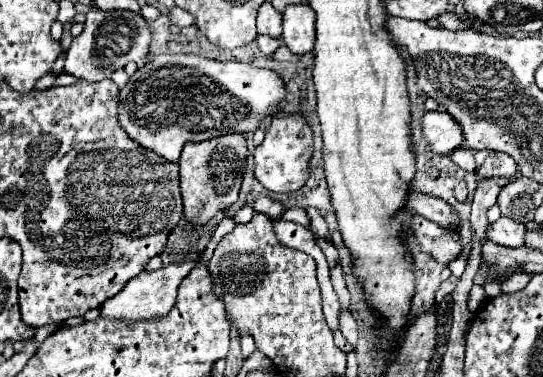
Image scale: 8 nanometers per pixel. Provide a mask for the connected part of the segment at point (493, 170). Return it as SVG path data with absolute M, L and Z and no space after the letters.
M489 153L485 163L477 171L477 179L481 181L487 177L497 177L497 175L513 177L515 173L517 173L517 163L511 157L507 157L505 153Z

